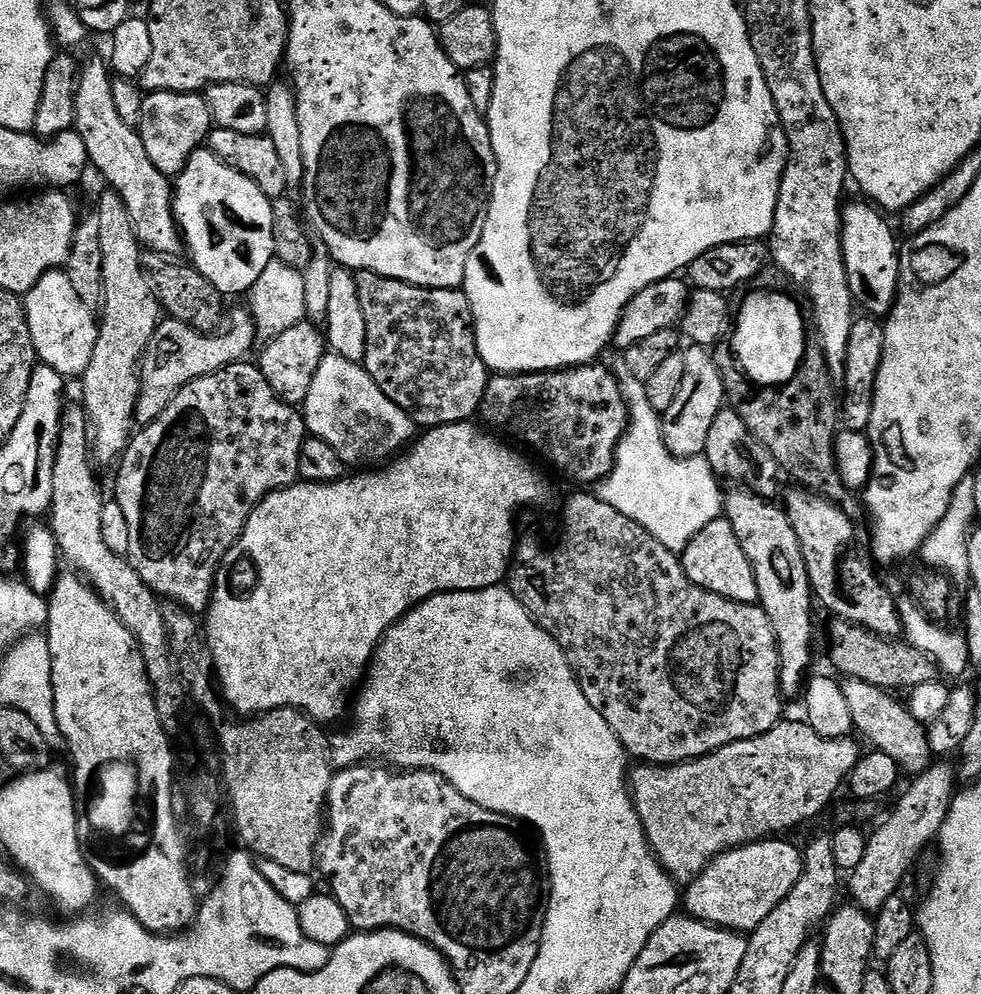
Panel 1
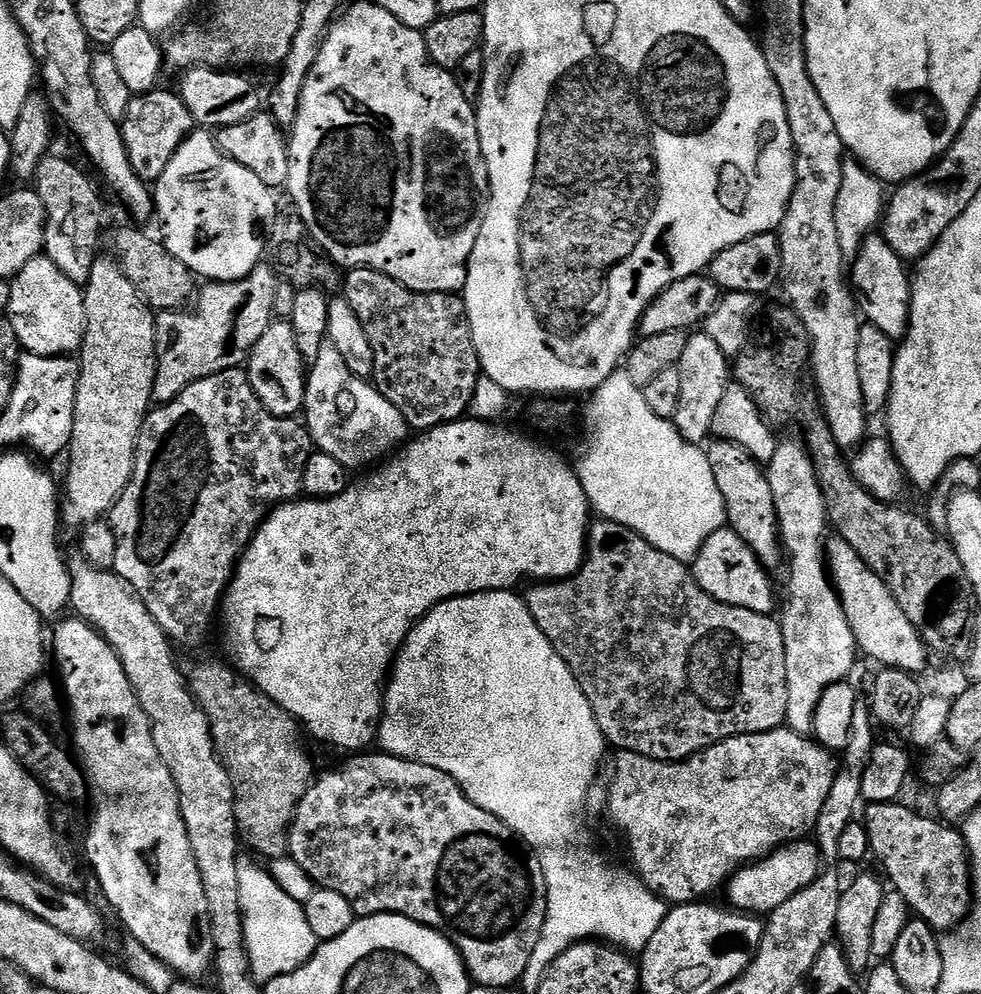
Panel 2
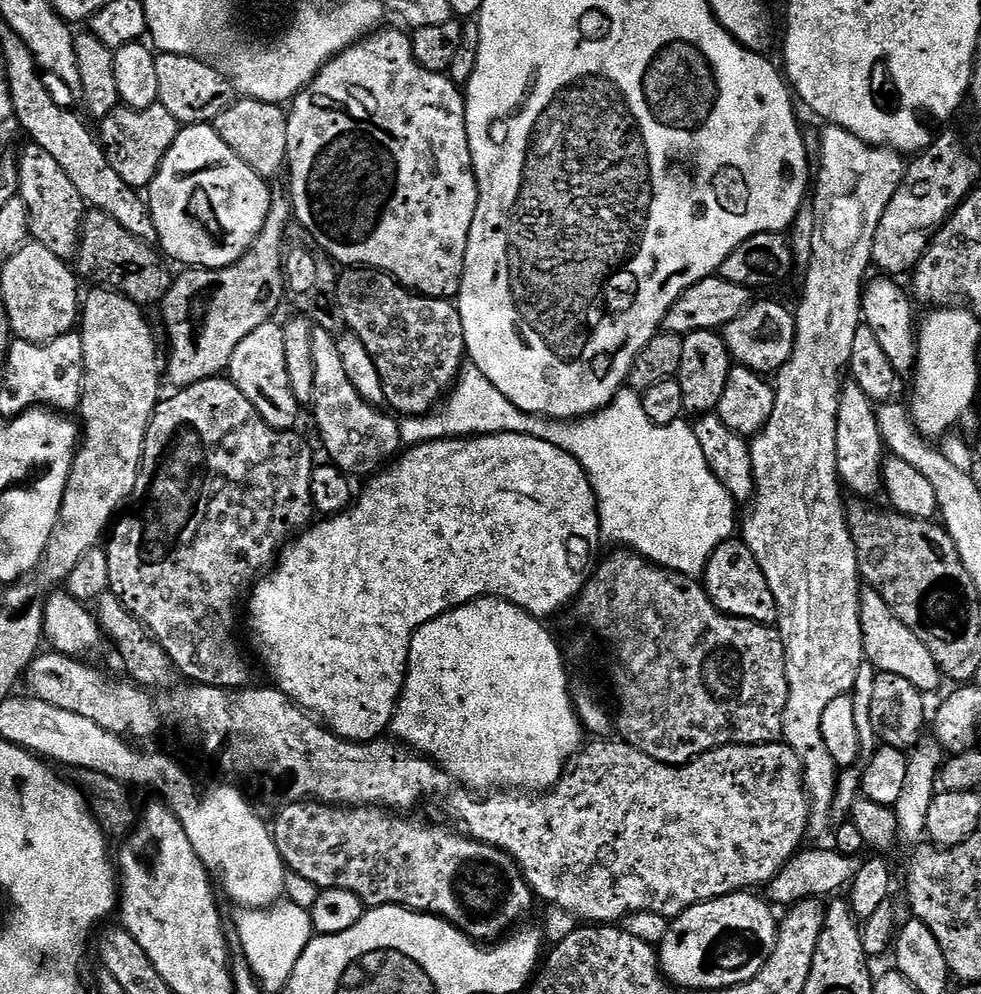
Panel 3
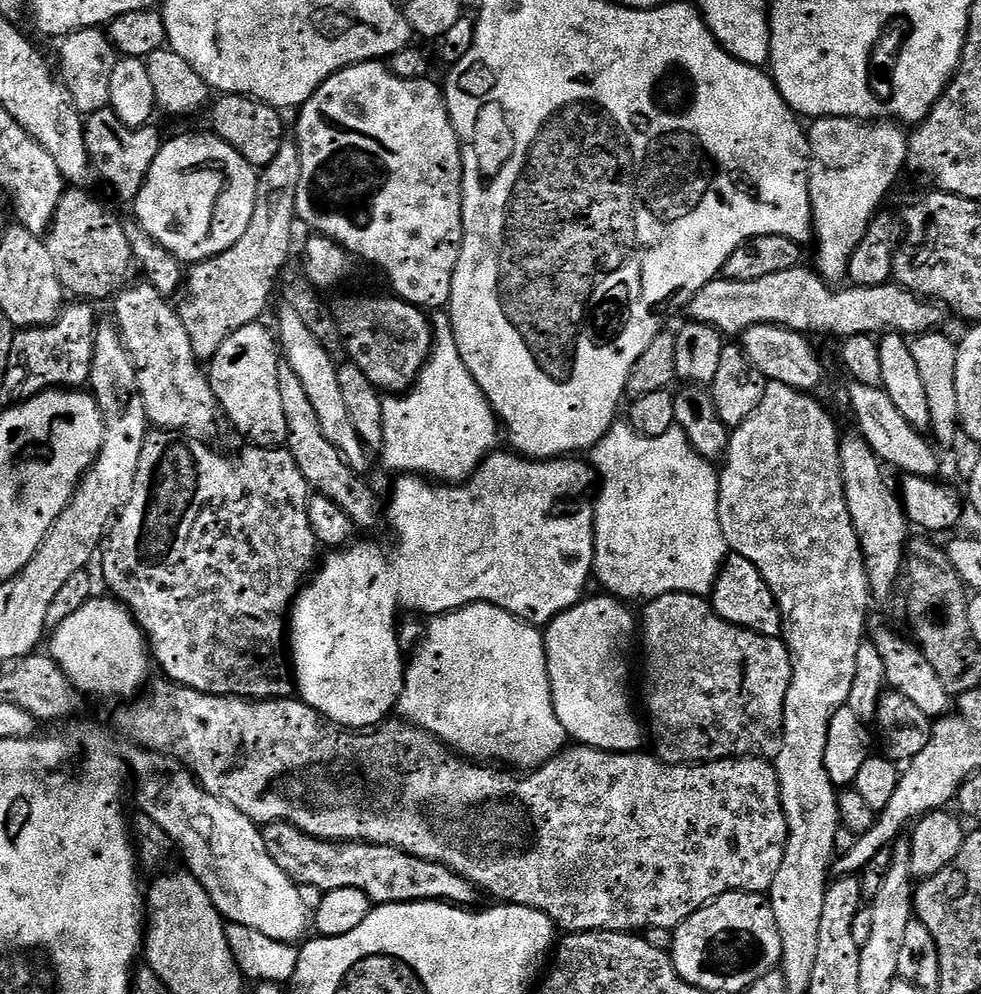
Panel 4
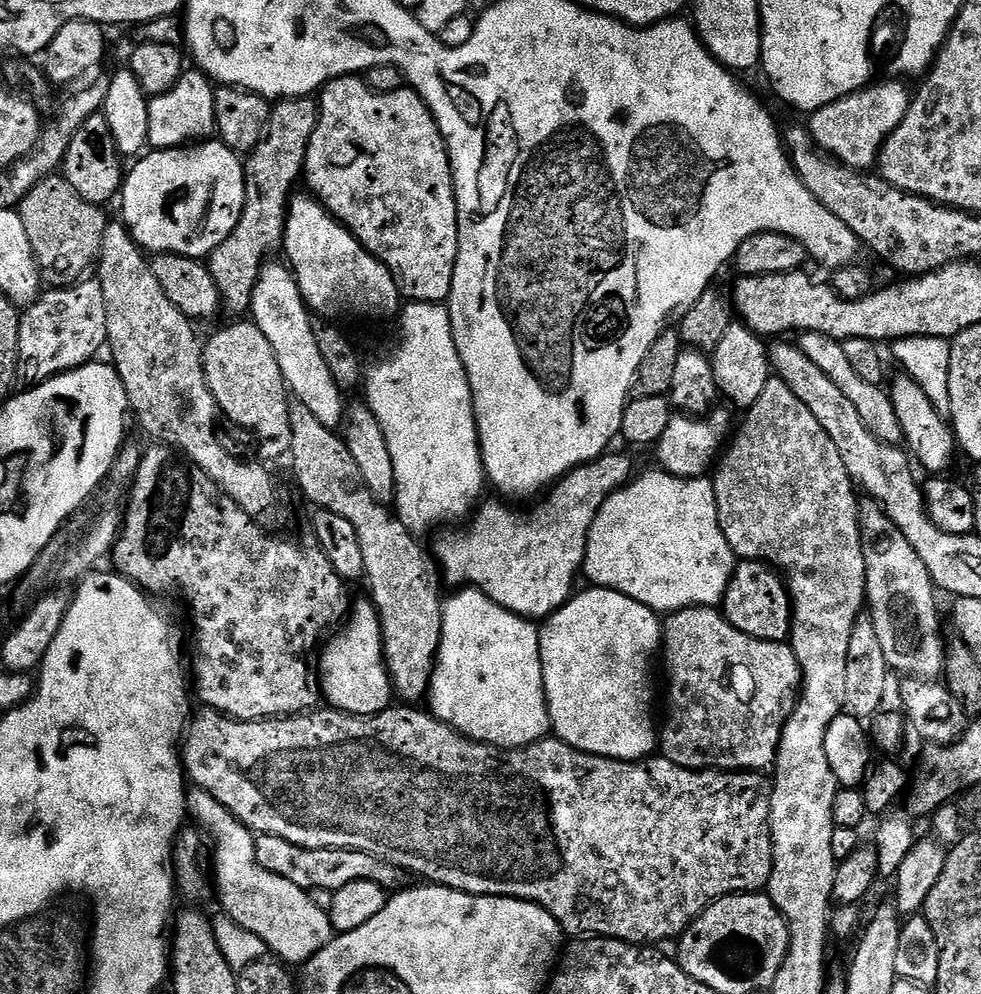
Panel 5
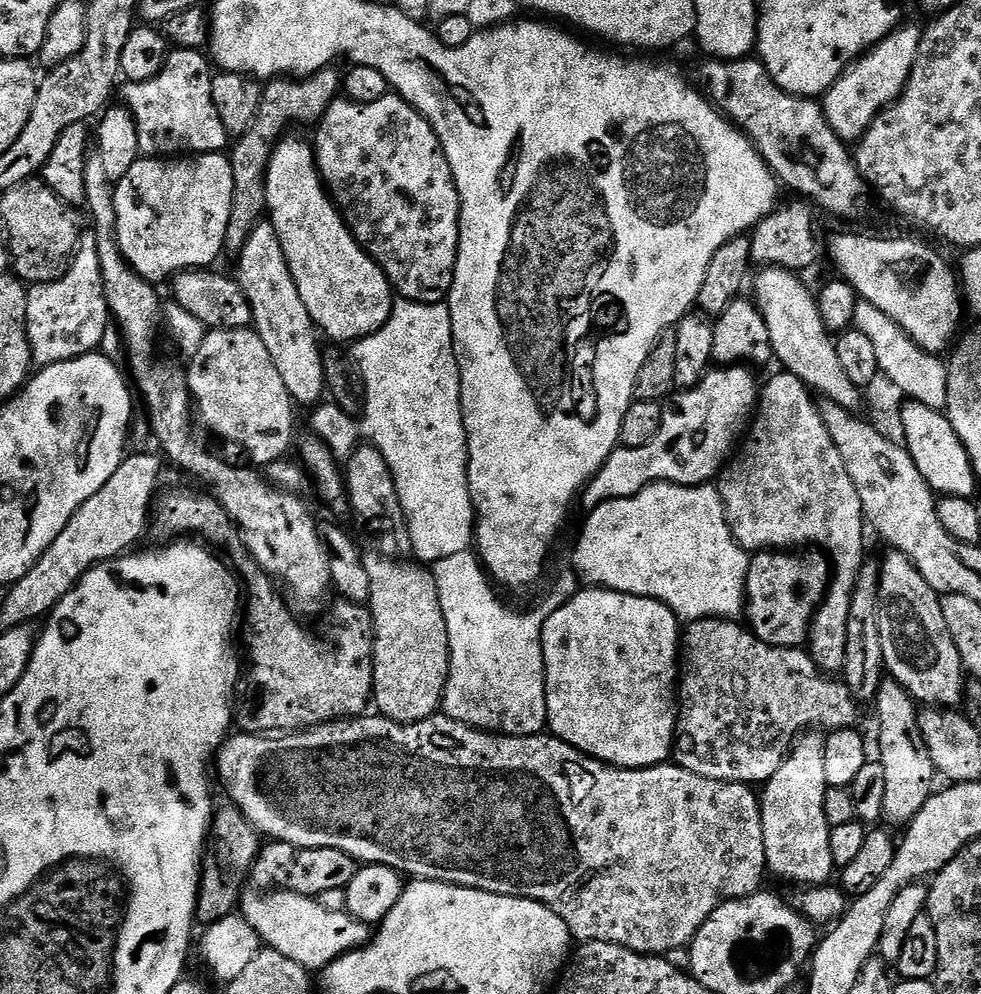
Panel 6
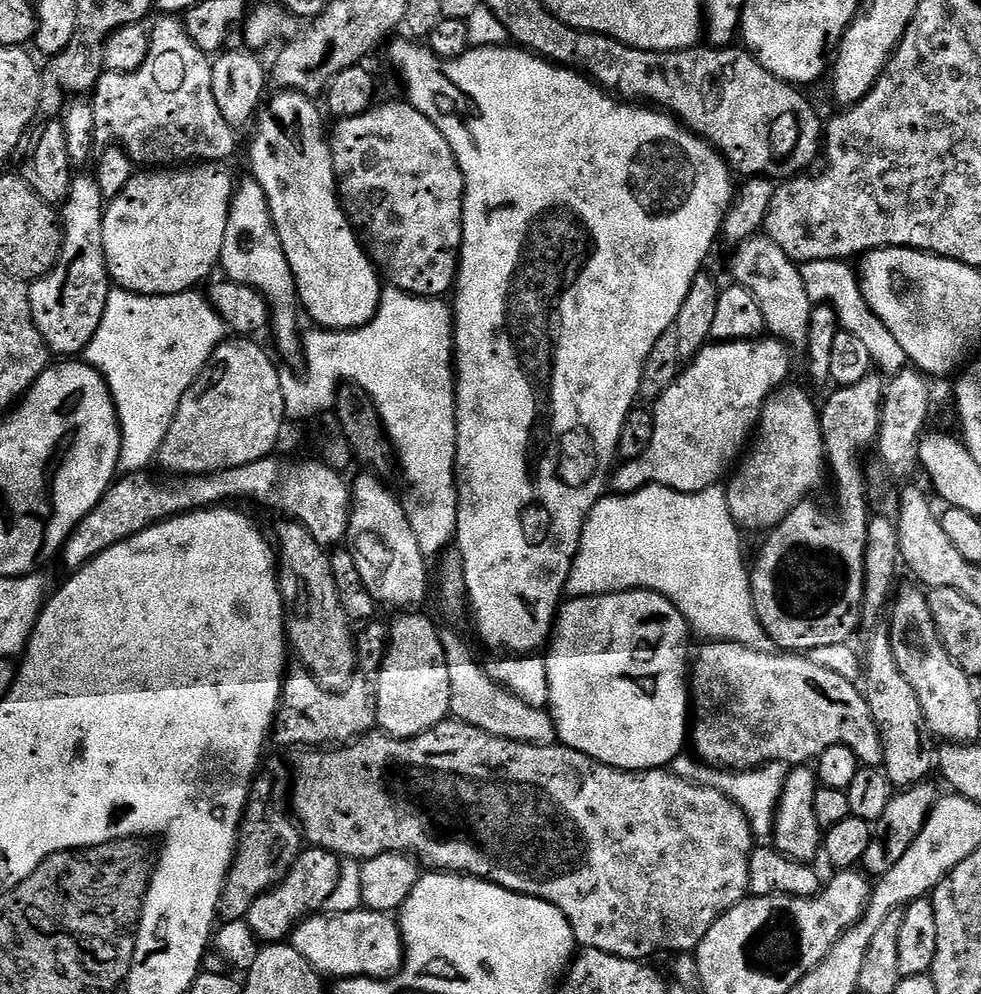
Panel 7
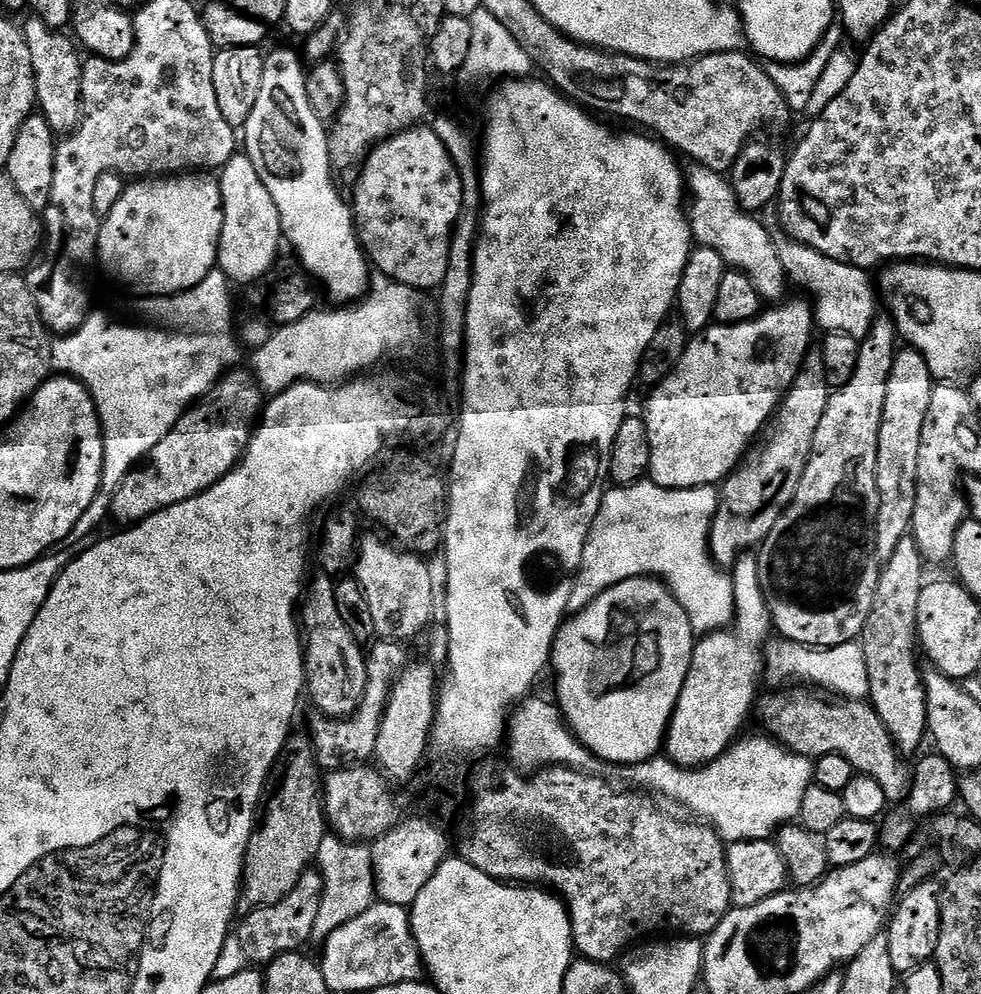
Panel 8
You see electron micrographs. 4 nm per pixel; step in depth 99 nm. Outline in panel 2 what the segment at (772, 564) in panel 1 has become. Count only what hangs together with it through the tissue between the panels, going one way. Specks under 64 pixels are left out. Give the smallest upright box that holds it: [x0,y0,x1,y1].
[706,439,781,570]

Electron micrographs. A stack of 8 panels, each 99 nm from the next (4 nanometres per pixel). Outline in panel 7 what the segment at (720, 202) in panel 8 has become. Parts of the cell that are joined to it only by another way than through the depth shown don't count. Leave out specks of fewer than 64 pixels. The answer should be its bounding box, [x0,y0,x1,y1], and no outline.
[731,234,814,349]

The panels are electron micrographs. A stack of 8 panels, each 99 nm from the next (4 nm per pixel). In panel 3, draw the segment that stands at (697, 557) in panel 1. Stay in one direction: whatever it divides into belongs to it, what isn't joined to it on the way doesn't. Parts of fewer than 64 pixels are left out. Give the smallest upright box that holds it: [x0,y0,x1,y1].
[702,538,776,624]

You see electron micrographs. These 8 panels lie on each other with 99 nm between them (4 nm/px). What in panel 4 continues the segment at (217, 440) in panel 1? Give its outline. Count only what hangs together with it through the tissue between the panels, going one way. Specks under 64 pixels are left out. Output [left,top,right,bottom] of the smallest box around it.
[98,430,318,700]

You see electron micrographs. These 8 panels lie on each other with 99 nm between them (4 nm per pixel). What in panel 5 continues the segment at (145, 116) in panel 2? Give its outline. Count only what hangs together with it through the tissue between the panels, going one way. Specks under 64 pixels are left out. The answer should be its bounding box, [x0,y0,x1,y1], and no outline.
[62,114,126,206]

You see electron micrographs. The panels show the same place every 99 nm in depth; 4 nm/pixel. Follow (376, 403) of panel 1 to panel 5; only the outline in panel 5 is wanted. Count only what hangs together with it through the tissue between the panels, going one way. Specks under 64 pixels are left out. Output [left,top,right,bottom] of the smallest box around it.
[251,262,346,429]

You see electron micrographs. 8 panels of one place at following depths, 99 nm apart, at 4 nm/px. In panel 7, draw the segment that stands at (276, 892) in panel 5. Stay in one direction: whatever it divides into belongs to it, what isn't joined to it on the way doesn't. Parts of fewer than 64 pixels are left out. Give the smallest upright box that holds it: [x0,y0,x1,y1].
[290,910,404,978]

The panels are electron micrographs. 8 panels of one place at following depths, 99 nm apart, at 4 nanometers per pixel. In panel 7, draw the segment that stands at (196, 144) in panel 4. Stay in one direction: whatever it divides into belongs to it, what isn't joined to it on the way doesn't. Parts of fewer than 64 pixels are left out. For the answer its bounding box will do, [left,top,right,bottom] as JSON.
[102,162,234,296]

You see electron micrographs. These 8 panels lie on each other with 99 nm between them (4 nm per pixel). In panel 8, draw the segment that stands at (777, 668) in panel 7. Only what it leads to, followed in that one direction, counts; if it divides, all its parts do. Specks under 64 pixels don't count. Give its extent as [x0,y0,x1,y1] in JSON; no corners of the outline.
[758,686,910,805]

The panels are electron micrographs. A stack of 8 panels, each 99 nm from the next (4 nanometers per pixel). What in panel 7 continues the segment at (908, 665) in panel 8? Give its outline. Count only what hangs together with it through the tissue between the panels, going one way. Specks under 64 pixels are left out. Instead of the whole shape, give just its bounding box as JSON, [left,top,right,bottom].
[862,630,934,790]

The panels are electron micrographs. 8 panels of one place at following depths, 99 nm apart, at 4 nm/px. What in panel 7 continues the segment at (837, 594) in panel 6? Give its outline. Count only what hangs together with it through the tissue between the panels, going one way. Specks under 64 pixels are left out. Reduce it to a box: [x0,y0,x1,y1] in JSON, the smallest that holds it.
[726,386,826,530]

